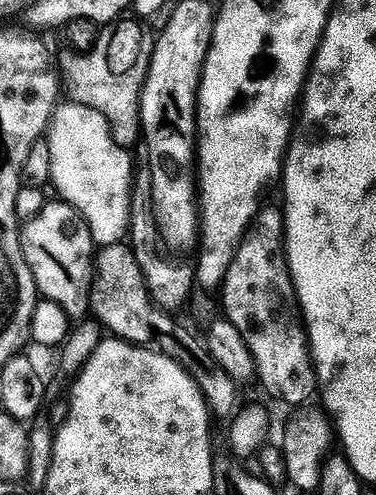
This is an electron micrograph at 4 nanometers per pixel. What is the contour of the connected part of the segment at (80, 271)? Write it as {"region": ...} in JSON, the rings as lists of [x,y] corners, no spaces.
{"region":[[[49,201],[34,221],[23,224],[20,240],[37,292],[47,302],[58,304],[69,320],[87,320],[90,296],[97,282],[98,246],[84,217],[66,202]]]}

